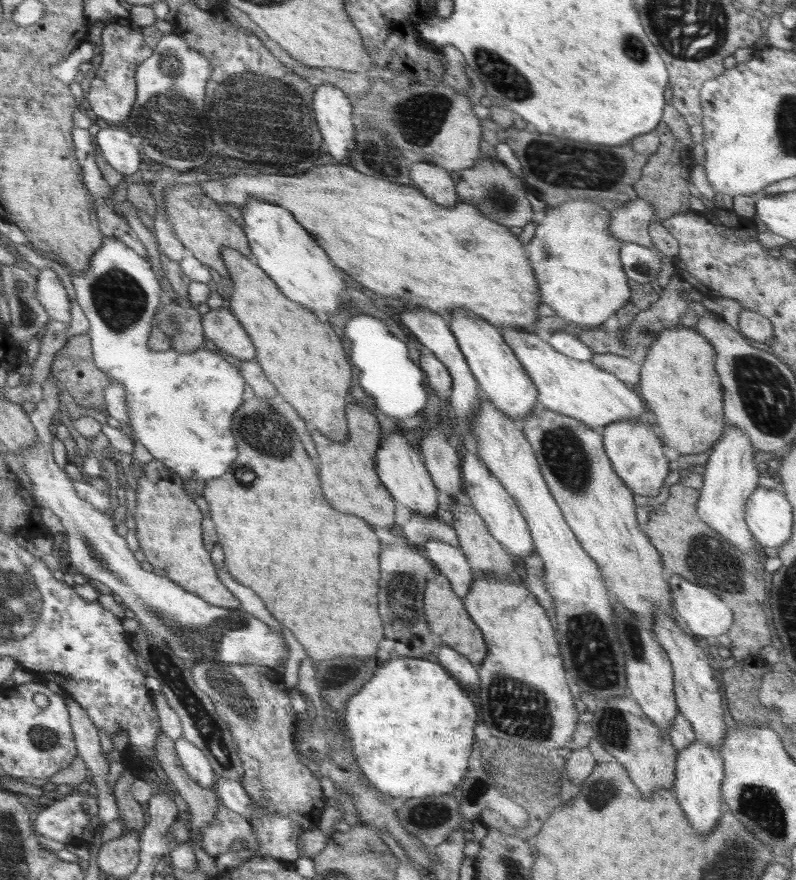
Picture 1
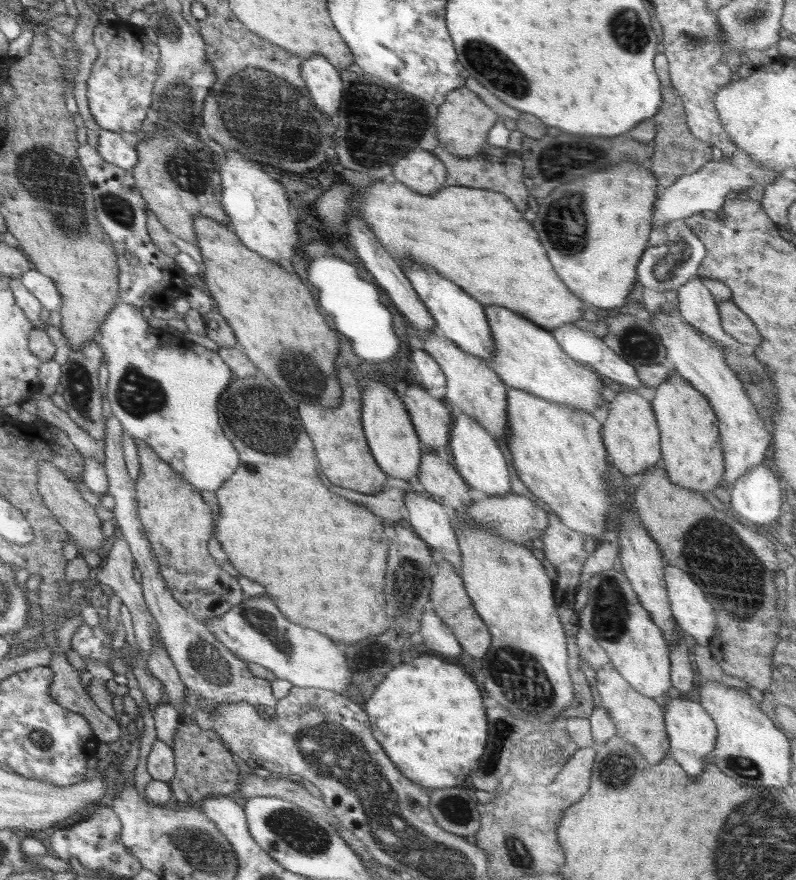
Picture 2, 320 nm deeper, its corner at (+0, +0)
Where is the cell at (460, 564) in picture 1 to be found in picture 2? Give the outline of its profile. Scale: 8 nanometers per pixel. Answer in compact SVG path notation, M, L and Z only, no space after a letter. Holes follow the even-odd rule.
M405 490L405 522L432 550L442 552L444 560L452 563L455 571L462 570L461 550L455 530L449 520L448 509L426 492Z

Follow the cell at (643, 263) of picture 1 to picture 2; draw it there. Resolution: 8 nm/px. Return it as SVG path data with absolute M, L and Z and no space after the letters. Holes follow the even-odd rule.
M684 219L672 220L662 229L668 237L667 243L645 248L637 266L637 280L644 288L664 293L677 290L696 276L706 249L703 242L684 224Z

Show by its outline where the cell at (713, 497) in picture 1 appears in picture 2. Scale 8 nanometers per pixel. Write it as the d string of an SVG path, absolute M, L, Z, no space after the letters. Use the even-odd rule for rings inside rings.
M676 312L656 313L653 318L661 324L657 331L666 349L665 358L674 364L675 372L708 399L715 412L719 422L719 445L725 462L722 487L730 491L736 480L764 460L764 452L768 450L773 438L771 429L759 417L744 385L725 362L723 352L718 347L702 339L690 323L678 319Z

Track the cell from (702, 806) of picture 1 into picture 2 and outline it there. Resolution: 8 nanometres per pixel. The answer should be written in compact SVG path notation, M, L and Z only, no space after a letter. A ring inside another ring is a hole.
M675 693L670 694L661 701L665 727L668 733L670 752L674 760L690 774L698 776L704 768L704 764L710 761L710 754L714 750L717 741L717 726L713 718L708 715L701 704L692 700L682 700Z

